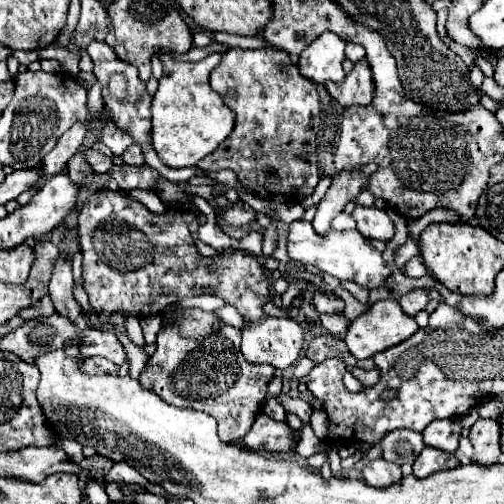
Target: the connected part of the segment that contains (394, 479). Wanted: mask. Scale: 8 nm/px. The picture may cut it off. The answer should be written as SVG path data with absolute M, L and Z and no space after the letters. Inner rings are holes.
M374 459L370 461L364 469L362 469L362 477L368 485L372 487L386 487L386 485L394 485L400 481L402 471L398 465L384 461L384 459Z

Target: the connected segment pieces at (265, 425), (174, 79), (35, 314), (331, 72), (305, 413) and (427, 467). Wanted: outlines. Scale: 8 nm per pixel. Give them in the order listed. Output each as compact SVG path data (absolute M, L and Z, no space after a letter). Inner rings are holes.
M260 413L250 429L250 433L242 439L246 447L254 451L286 451L294 453L294 447L298 439L294 437L294 431L286 427L286 423L278 423L270 419L268 415Z
M162 53L164 67L158 91L152 99L152 147L164 165L172 169L194 167L202 157L212 153L234 129L234 111L228 109L222 97L210 87L210 71L218 65L220 55L212 53L198 63L176 61L172 55Z
M46 295L46 297L42 297L42 301L38 301L38 305L32 305L30 309L24 309L18 315L24 319L38 319L38 317L50 317L52 313L54 313L52 301L50 301L50 295Z
M322 33L314 43L310 43L298 59L298 71L302 77L314 81L314 83L324 83L324 81L334 81L342 83L344 81L344 47L346 41L338 37L336 33Z
M280 395L278 399L280 399L280 403L284 405L284 409L286 409L288 413L296 414L303 424L310 423L313 410L309 403L301 399L293 399L288 397L288 395Z
M424 447L422 453L416 457L414 461L414 475L418 479L424 479L436 471L442 469L454 469L458 467L460 461L454 457L454 453L442 451L442 449L432 449L432 447Z

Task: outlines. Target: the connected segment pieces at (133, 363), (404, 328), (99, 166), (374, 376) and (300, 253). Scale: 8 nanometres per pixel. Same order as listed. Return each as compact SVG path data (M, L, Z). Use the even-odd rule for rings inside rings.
M120 333L118 339L122 341L122 345L124 345L124 349L126 349L126 355L128 355L128 359L130 359L130 375L132 375L134 379L138 379L138 377L140 377L140 371L142 371L142 369L146 367L146 363L148 363L146 351L144 351L142 347L134 345L134 343L128 339L126 333Z
M384 299L384 301L376 301L368 307L366 313L362 313L360 317L356 317L350 325L348 325L348 331L346 331L346 345L350 349L350 353L356 357L356 359L368 359L372 357L374 353L380 353L384 349L390 349L402 341L406 341L408 337L412 337L414 333L418 331L418 325L412 317L404 315L398 301L394 299Z
M94 149L86 151L86 159L92 163L96 173L106 173L112 167L112 159L108 155L102 155L100 151L94 151Z
M354 367L354 369L352 369L352 375L354 375L354 377L356 377L364 387L372 387L372 385L378 381L378 369L364 371L364 369Z
M294 221L290 223L290 235L288 235L288 253L294 261L300 261L304 265L314 265L320 271L340 279L340 281L354 281L366 289L376 289L388 281L392 275L392 269L384 263L382 253L372 247L372 243L358 233L352 231L330 231L326 237L318 237L314 233L312 225L306 221Z

